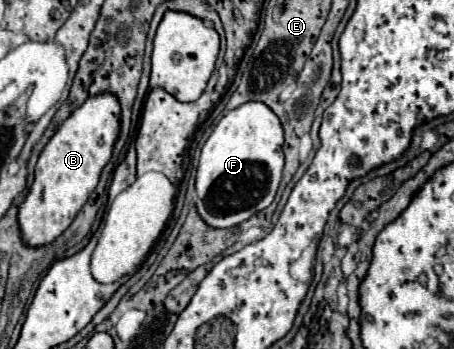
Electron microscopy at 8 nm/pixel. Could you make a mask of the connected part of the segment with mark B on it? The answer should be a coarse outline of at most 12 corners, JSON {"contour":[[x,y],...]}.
{"contour":[[113,93],[79,105],[39,155],[23,241],[59,237],[121,131]]}

